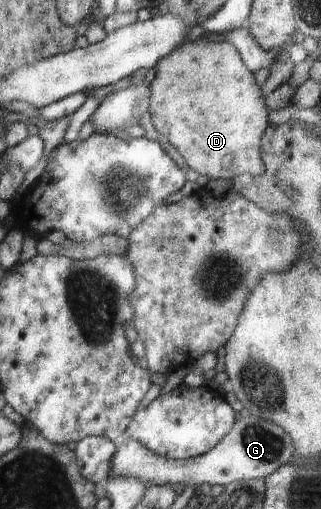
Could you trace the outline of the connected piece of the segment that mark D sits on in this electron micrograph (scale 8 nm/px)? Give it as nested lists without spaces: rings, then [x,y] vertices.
[[[206,36],[181,47],[183,49],[175,49],[165,59],[158,61],[147,83],[148,114],[155,129],[162,139],[169,141],[183,155],[189,169],[195,169],[195,175],[207,175],[210,179],[233,179],[242,173],[254,177],[263,175],[266,166],[262,155],[259,155],[262,153],[259,151],[259,141],[269,125],[269,111],[253,73],[241,61],[239,49],[231,42],[209,41]]]

